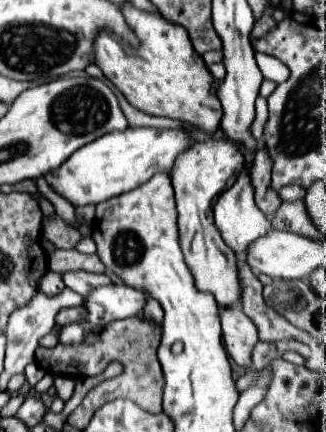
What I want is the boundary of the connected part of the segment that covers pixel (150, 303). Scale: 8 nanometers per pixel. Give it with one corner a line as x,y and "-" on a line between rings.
142,290
144,294
146,294
146,306
144,306
144,316
146,318
152,318
154,322
162,322
162,306
146,292
146,290

